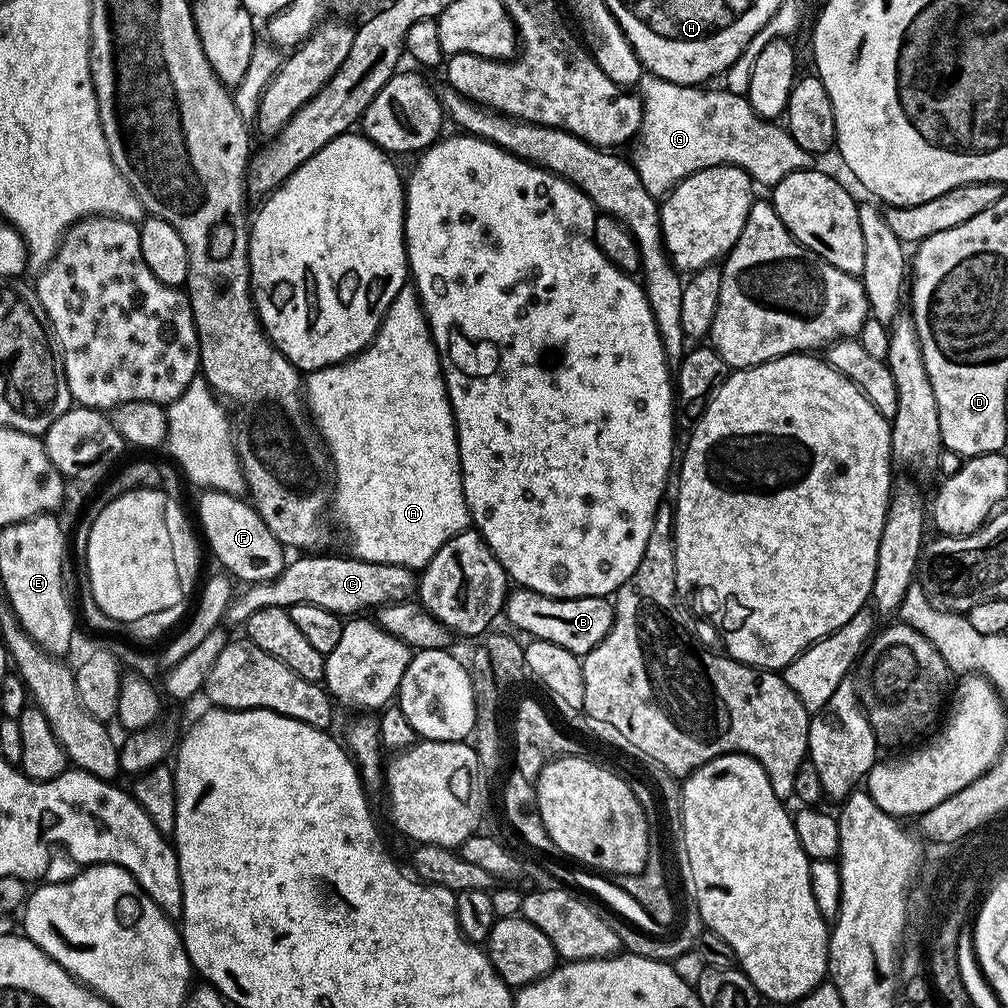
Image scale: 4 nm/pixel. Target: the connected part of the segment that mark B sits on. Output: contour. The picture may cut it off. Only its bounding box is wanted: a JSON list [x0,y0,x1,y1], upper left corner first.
[503,586,616,658]

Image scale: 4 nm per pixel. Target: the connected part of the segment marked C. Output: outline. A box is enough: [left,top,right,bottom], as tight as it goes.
[225,554,418,626]

